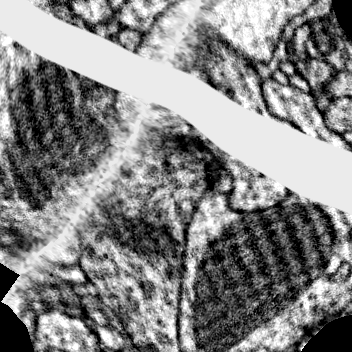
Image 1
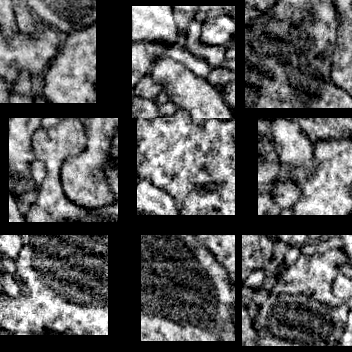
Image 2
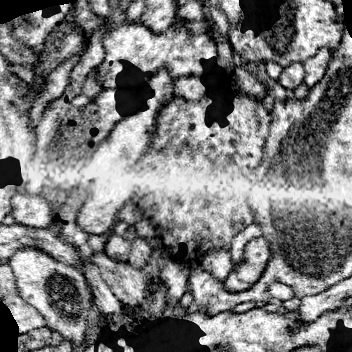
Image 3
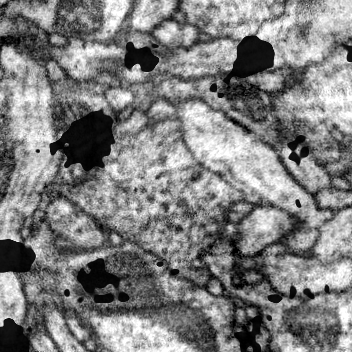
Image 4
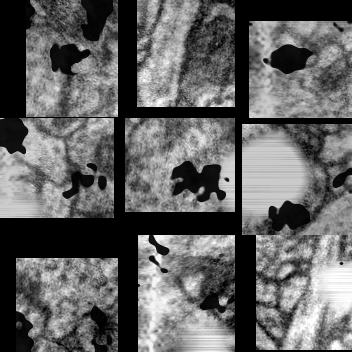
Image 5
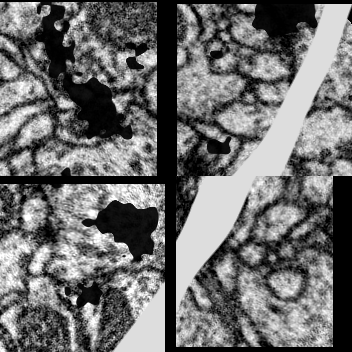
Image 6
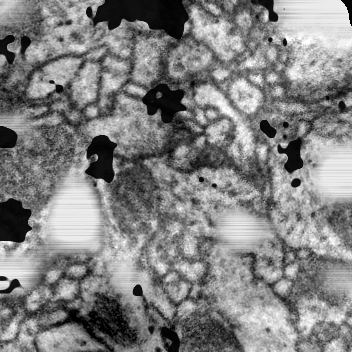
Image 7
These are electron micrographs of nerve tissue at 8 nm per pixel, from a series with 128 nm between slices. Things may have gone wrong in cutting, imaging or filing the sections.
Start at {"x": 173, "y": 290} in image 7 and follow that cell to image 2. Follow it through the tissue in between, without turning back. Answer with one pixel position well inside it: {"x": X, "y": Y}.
{"x": 147, "y": 89}

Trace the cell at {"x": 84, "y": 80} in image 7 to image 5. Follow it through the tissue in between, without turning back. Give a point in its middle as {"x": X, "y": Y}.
{"x": 334, "y": 147}

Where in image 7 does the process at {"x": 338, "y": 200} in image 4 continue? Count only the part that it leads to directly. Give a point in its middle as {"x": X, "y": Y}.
{"x": 115, "y": 74}

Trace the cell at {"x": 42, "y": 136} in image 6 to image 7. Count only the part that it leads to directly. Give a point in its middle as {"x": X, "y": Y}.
{"x": 149, "y": 283}

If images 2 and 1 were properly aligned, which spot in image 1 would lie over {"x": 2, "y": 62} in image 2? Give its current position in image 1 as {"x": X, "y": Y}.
{"x": 275, "y": 26}

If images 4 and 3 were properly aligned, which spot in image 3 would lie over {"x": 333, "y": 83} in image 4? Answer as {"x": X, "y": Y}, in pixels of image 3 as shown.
{"x": 33, "y": 51}

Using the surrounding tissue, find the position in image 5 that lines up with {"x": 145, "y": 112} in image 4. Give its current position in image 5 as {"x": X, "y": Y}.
{"x": 351, "y": 316}

